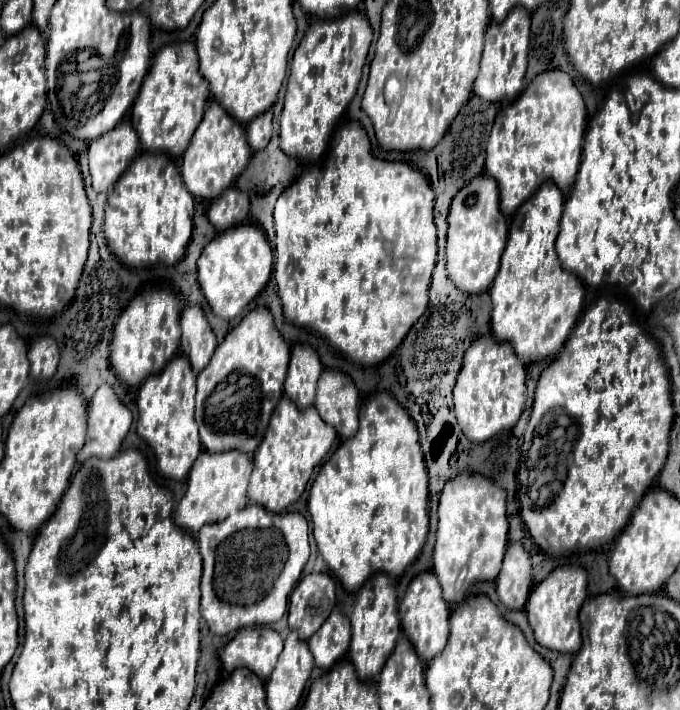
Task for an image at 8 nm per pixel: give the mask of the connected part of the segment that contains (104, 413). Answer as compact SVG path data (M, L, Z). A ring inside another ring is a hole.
M102 385L88 403L88 433L78 453L78 463L84 463L92 455L106 459L116 455L130 425L130 409L118 399L112 385Z

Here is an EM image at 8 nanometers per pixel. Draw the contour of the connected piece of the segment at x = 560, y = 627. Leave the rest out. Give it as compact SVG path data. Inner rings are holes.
M562 565L554 567L544 581L534 585L532 595L526 603L526 615L540 645L562 653L578 653L582 645L578 611L588 596L587 579L588 573L582 565Z

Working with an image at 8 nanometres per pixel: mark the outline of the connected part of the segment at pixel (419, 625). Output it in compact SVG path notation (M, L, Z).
M432 571L418 573L410 581L408 591L406 591L404 599L400 601L398 609L400 609L402 629L404 629L406 637L414 643L420 659L424 659L424 661L434 659L448 643L448 619L450 619L450 605L446 605L442 599L442 591L440 591L440 583L438 583L436 575Z

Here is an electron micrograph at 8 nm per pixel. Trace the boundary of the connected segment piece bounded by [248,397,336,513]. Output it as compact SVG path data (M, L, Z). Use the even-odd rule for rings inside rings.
M282 397L270 417L266 435L254 453L254 471L248 485L250 503L272 513L282 513L302 495L314 467L326 457L334 439L336 429L328 427L328 423L316 415L314 405L300 411L288 397Z

